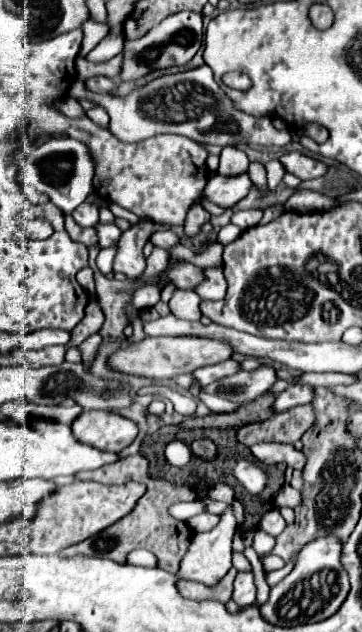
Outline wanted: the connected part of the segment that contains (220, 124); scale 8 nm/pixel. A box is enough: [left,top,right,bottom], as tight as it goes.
[70,66,292,148]

